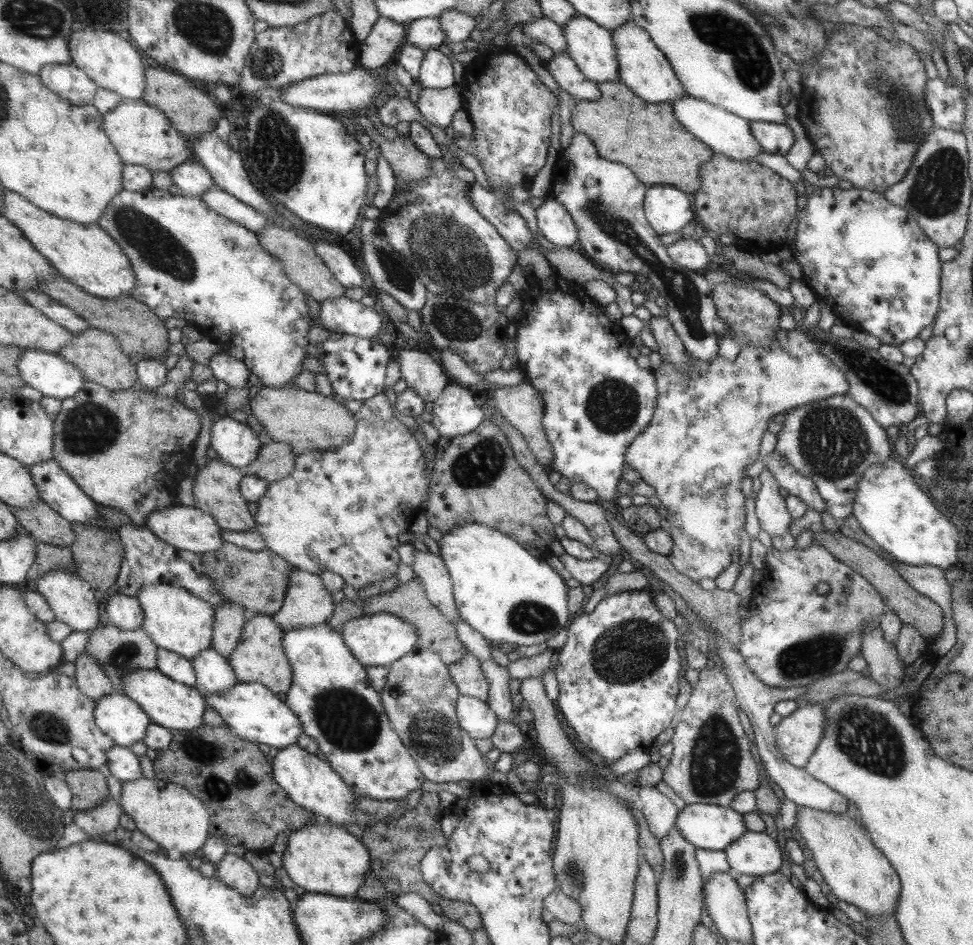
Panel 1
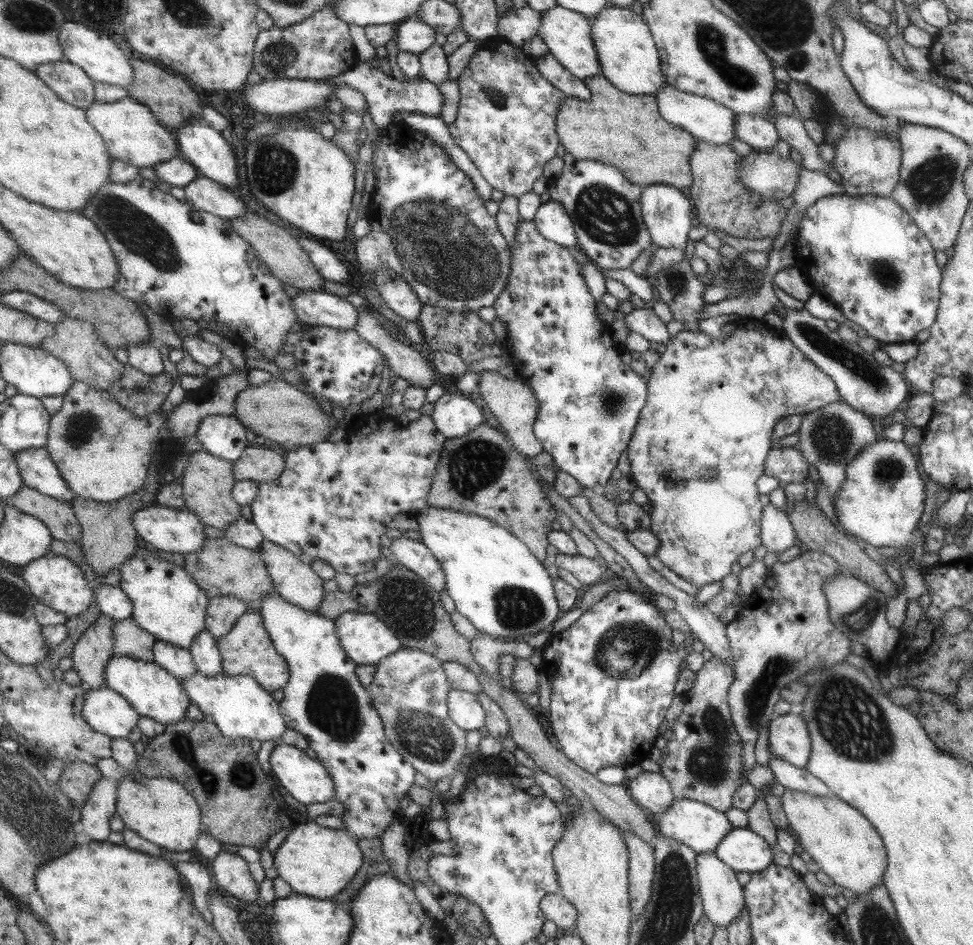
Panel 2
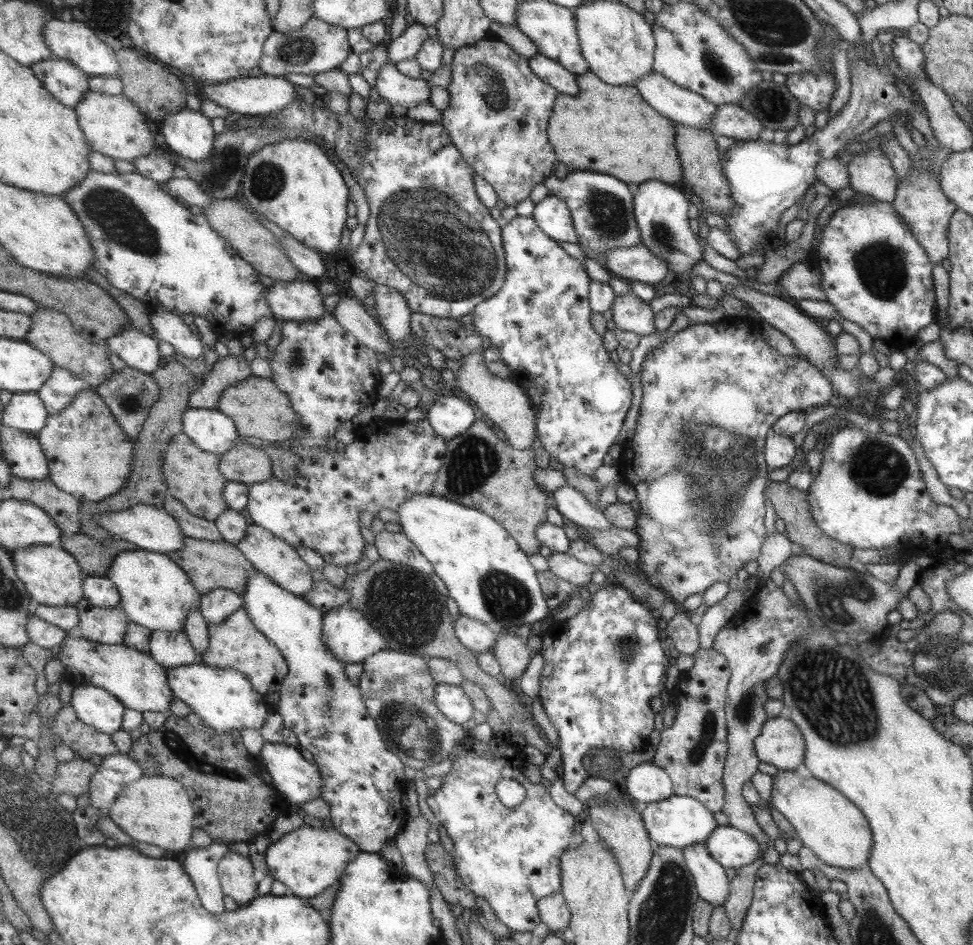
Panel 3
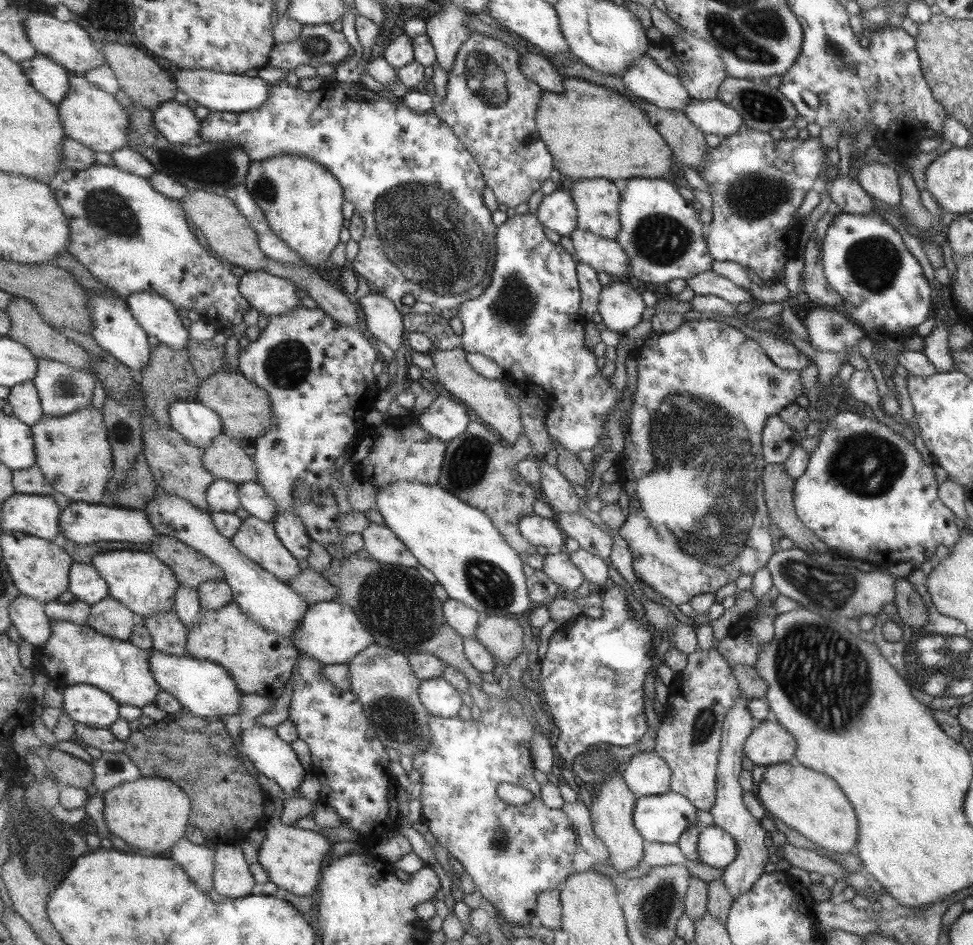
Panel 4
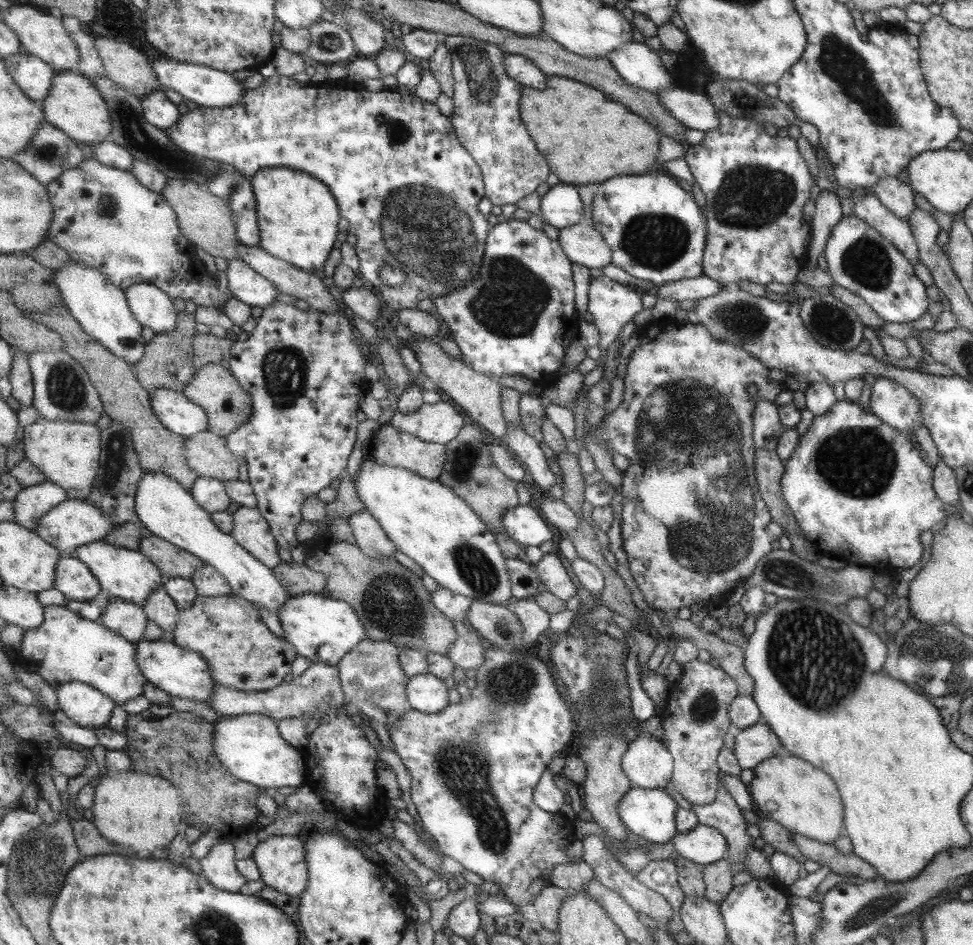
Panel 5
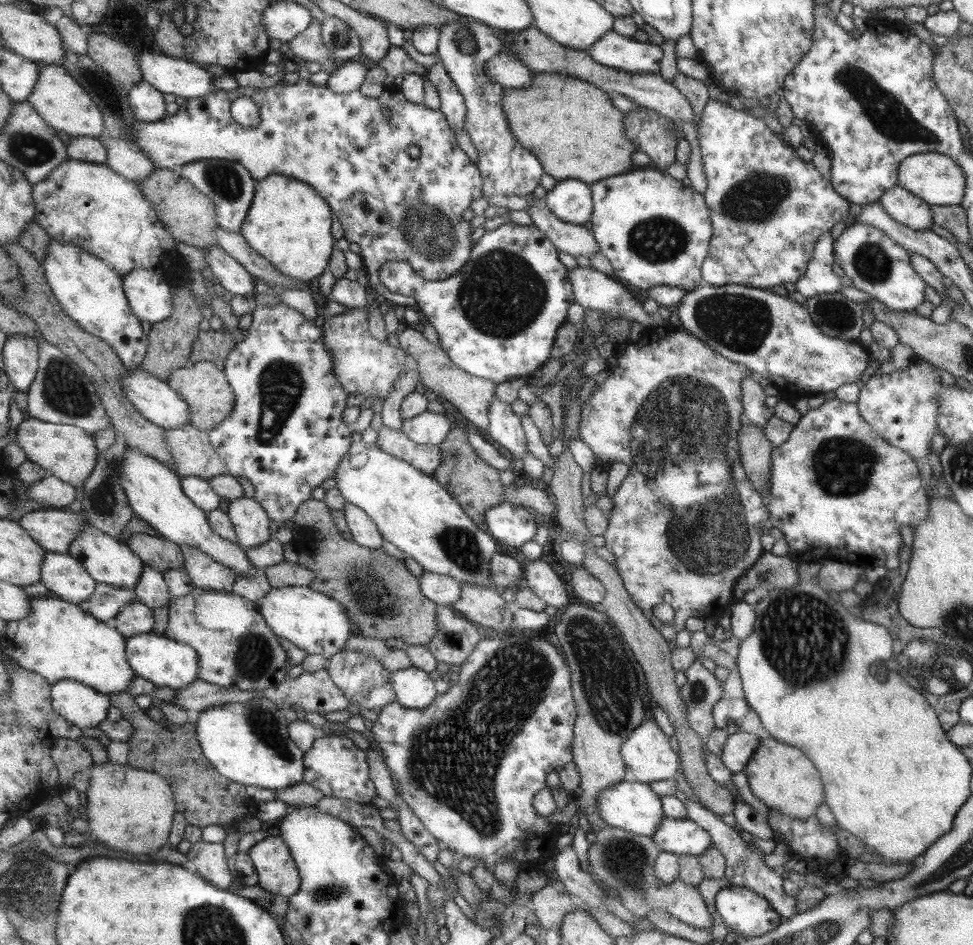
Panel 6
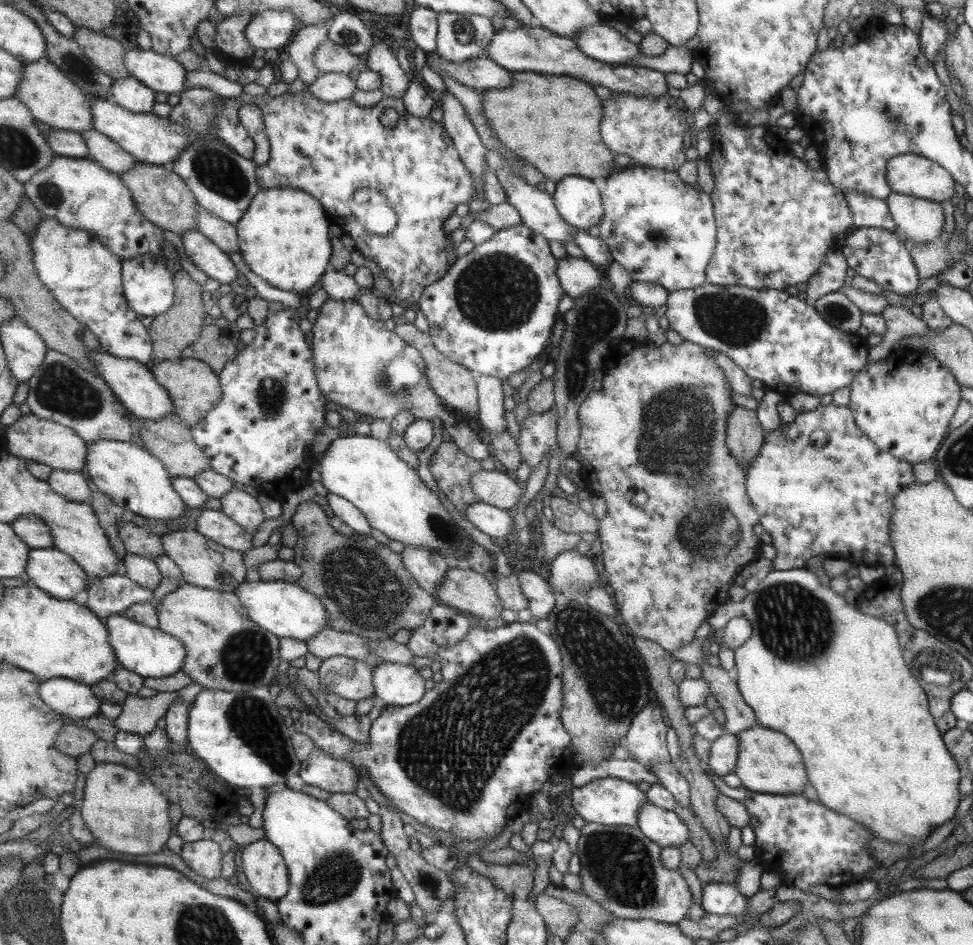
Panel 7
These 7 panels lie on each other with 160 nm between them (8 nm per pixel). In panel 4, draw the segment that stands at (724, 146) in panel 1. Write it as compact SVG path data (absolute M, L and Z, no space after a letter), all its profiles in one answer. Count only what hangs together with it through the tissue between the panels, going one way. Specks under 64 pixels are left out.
M648 55L629 64L620 79L627 92L657 108L681 111L690 99L679 77L663 72Z

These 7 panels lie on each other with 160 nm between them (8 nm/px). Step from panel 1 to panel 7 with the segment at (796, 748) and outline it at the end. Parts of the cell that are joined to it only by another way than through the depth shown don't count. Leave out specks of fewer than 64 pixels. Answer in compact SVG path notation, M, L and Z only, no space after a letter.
M723 732L710 742L710 753L704 764L714 775L722 777L736 766L737 751L736 736Z

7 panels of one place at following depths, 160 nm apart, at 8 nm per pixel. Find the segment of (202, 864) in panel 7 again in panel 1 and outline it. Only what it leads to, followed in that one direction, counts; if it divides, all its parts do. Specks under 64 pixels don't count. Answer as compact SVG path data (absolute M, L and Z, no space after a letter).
M227 853L218 864L217 877L243 896L253 896L262 885L255 868L237 854Z

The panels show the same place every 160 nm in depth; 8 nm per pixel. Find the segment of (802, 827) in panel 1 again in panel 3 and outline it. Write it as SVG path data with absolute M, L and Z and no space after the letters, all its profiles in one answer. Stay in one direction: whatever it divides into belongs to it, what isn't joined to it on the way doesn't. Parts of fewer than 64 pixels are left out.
M778 770L772 775L772 778L773 786L771 786L768 798L770 807L773 807L786 818L796 832L797 838L816 857L819 857L821 862L844 869L856 869L867 865L866 860L872 846L872 831L863 813L848 797L843 796L837 789L831 788L831 786L817 780L815 777L802 777L794 771Z

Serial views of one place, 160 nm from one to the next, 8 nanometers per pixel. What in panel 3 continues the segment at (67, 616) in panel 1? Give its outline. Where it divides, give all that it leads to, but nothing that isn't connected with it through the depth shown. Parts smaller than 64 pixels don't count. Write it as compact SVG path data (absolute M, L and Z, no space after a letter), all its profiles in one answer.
M31 546L19 548L12 553L17 575L25 582L34 604L53 607L75 607L84 597L84 584L87 576L72 553L61 546Z

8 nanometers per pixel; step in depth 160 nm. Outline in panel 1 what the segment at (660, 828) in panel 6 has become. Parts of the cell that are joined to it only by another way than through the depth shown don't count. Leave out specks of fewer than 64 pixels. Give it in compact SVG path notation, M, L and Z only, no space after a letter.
M745 831L722 851L728 868L735 875L767 875L781 866L781 853L775 839L762 831Z

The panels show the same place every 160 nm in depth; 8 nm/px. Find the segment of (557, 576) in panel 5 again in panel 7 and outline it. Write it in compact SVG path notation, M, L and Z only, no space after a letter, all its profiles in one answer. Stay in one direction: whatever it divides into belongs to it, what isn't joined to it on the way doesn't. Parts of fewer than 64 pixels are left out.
M521 572L517 578L519 588L527 599L527 610L535 620L543 620L553 608L555 593L541 574Z

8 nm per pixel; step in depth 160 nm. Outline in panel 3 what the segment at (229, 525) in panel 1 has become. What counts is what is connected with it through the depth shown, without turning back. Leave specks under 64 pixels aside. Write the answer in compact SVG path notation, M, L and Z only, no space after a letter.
M184 432L174 436L165 449L162 469L166 476L169 494L180 501L191 515L216 522L217 518L229 510L225 501L224 488L229 482L220 471L220 455L205 452Z

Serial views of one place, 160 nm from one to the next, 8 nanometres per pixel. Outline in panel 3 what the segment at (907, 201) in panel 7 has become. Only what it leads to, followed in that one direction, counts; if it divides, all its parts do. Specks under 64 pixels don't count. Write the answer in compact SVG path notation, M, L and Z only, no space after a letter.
M867 149L855 154L846 168L848 187L855 193L867 194L879 202L893 202L898 180L883 150Z

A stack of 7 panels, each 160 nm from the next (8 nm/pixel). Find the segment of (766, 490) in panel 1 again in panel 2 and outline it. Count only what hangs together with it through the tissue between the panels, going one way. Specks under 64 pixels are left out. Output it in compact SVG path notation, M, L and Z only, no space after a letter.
M771 504L765 505L760 521L760 545L765 548L765 553L775 553L778 556L791 548L794 542L794 531L785 512Z

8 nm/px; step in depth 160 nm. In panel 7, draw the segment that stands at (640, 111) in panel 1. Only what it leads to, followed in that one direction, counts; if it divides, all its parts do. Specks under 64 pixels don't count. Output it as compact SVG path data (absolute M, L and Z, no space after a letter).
M511 72L511 86L503 89L483 91L482 115L497 140L512 154L533 164L541 175L554 183L564 176L580 176L592 181L597 176L607 178L613 172L613 152L599 140L599 120L601 120L601 102L593 88L575 77L567 75L539 74L533 72Z

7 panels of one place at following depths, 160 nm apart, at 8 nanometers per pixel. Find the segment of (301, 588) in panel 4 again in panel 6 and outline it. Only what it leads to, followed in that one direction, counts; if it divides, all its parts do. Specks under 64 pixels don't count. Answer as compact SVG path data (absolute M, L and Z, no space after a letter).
M285 560L277 565L269 566L266 569L266 574L269 583L274 588L285 588L288 586L310 587L317 580L315 572Z

